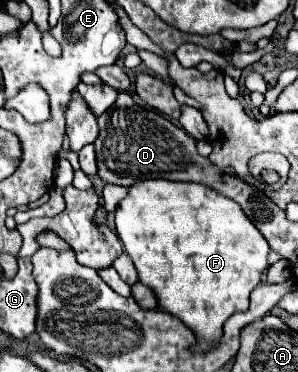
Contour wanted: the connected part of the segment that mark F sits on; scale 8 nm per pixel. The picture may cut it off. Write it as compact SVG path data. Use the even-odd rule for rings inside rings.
M145 180L133 184L129 186L127 196L117 204L115 224L117 236L139 272L139 282L147 284L157 294L163 310L175 314L197 332L197 352L215 346L223 334L225 320L235 312L249 308L249 294L267 268L269 244L263 234L251 224L237 202L203 184L171 180Z

